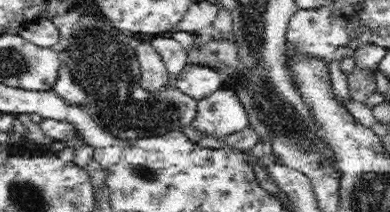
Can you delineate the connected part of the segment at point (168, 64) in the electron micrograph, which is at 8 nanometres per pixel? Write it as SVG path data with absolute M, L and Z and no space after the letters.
M171 35L154 37L152 42L163 58L165 70L167 70L168 86L175 87L179 74L187 65L185 49Z

